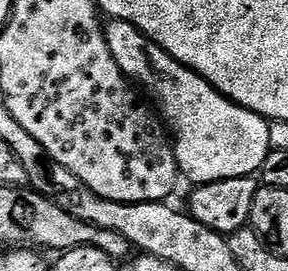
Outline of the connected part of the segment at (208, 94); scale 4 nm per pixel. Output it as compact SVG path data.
M111 19L106 22L105 32L109 51L113 51L113 59L117 59L117 67L121 67L128 81L152 97L150 100L154 108L161 114L173 138L179 172L186 180L187 177L191 180L192 186L208 185L238 177L255 177L258 174L261 163L265 163L265 155L269 155L272 151L270 124L267 118L241 107L223 93L218 93L204 77L170 57L162 47L149 40L137 27L118 19Z

